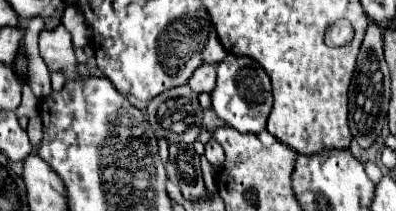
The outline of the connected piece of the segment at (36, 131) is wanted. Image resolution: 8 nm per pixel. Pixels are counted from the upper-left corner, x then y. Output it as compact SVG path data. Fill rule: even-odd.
M35 115L29 119L29 125L27 125L27 133L29 133L29 139L33 143L33 151L37 149L39 141L41 141L41 135L43 135L43 123L41 123L41 117Z

